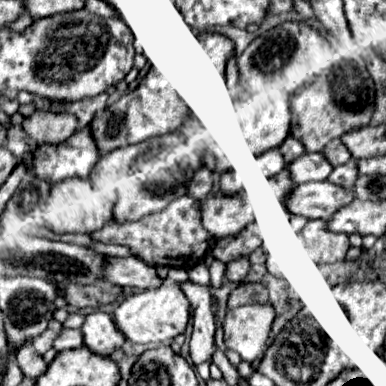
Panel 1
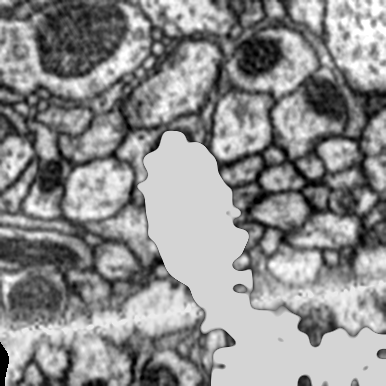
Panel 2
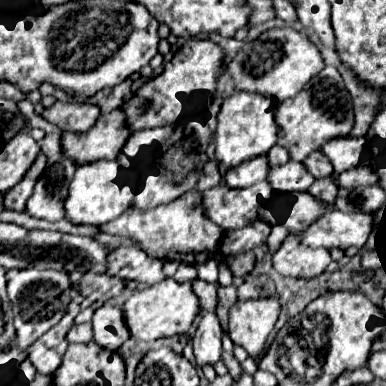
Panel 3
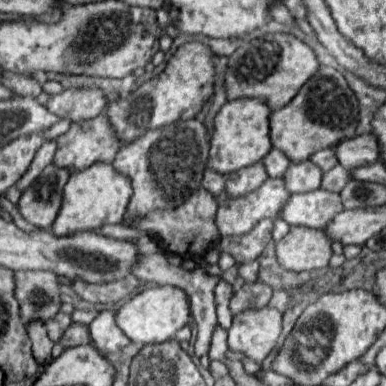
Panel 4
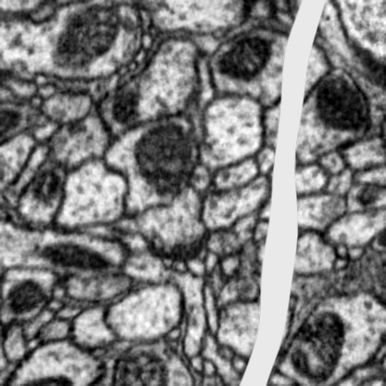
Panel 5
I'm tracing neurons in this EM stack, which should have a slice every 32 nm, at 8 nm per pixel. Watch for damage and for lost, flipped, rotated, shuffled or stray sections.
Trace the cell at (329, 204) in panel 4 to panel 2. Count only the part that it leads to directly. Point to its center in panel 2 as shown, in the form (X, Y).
(288, 211)

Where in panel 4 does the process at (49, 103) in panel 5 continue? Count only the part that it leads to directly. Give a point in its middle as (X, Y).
(78, 103)

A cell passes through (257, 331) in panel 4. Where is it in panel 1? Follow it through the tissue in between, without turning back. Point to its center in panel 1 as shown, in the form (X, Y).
(246, 330)

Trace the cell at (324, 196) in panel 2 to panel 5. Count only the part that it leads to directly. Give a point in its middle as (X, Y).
(340, 185)

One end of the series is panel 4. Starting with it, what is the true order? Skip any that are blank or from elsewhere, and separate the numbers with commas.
4, 5, 1, 3, 2

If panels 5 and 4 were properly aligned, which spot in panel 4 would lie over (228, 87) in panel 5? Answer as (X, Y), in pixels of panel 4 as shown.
(241, 89)

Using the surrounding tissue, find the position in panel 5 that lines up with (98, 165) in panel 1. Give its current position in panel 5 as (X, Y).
(112, 145)

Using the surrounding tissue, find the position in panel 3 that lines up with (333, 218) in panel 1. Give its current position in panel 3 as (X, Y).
(314, 229)

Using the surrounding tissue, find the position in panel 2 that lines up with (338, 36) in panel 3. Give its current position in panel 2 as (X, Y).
(332, 36)

